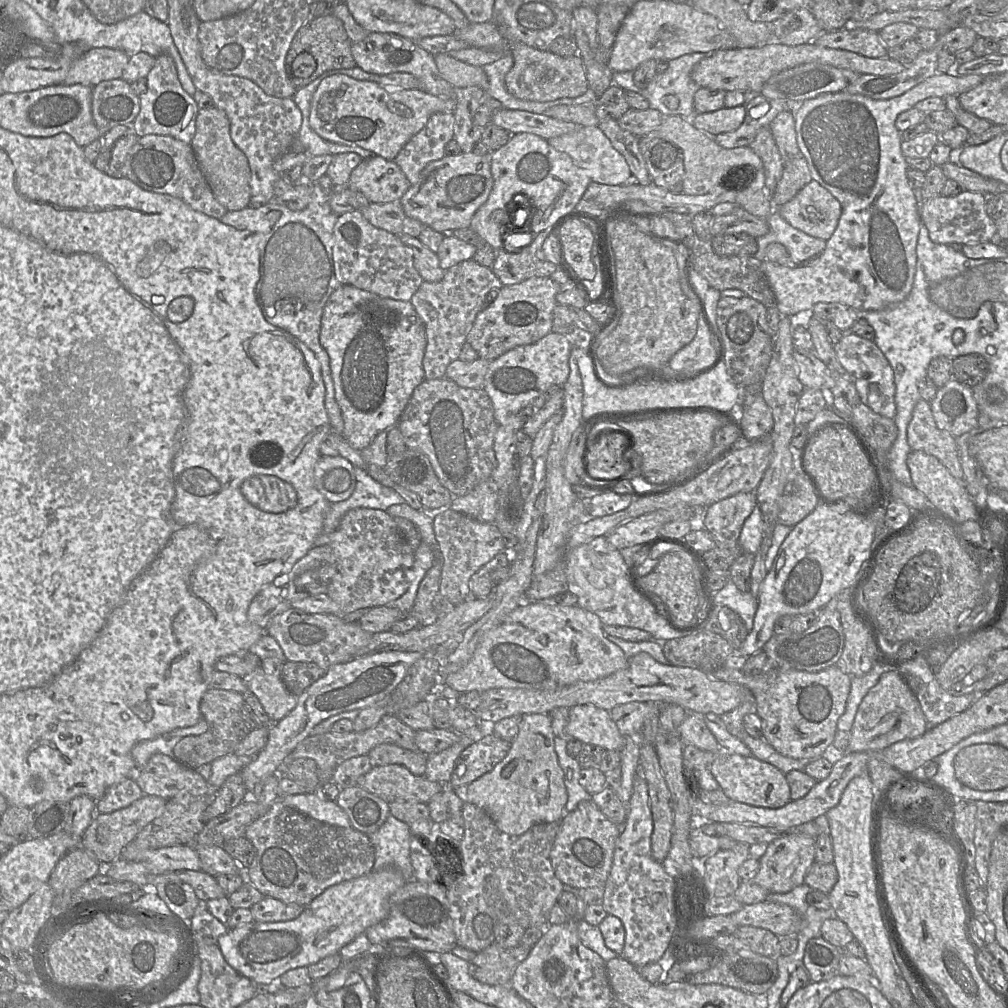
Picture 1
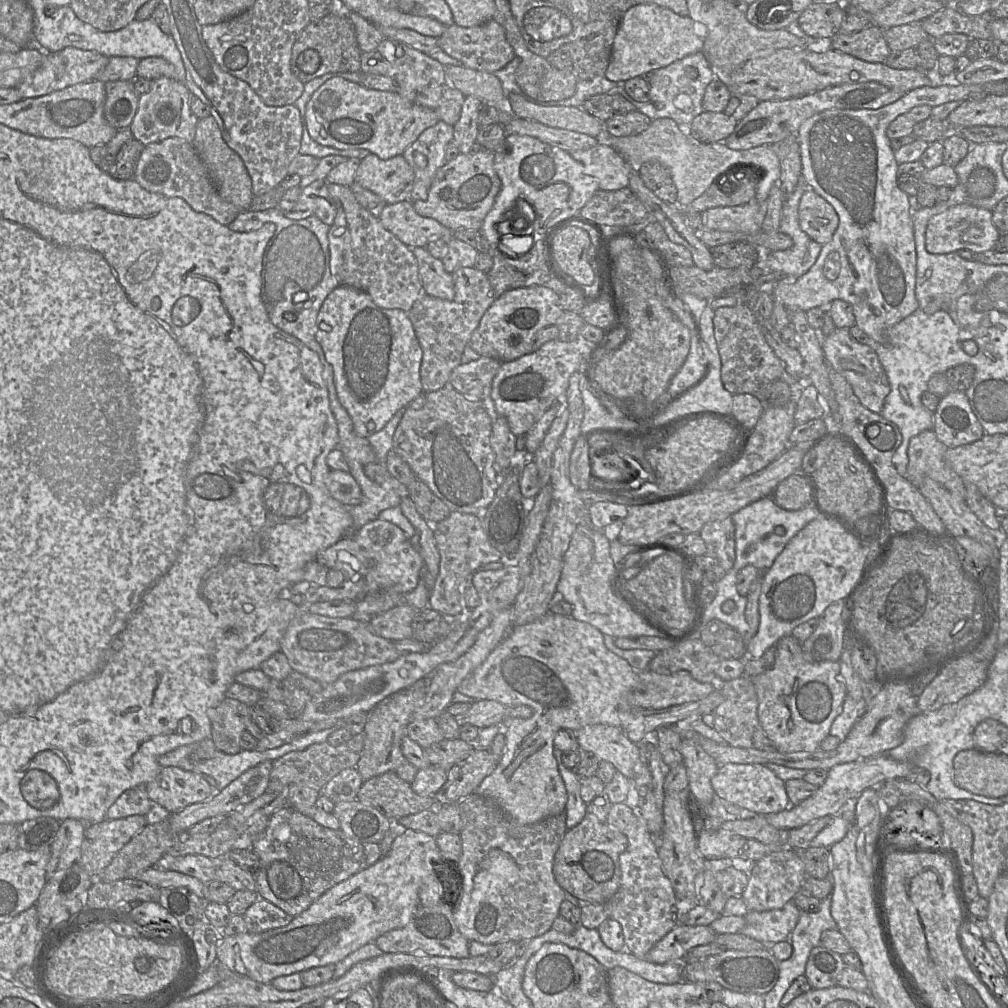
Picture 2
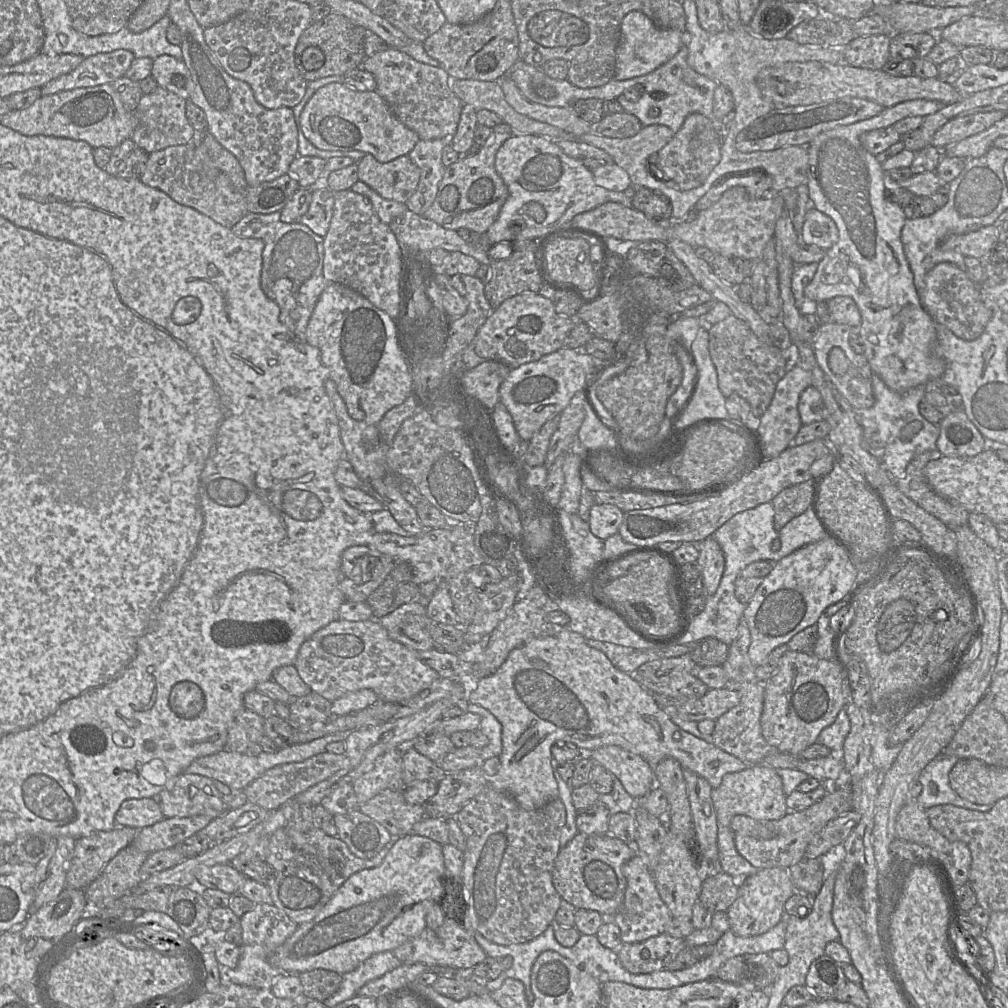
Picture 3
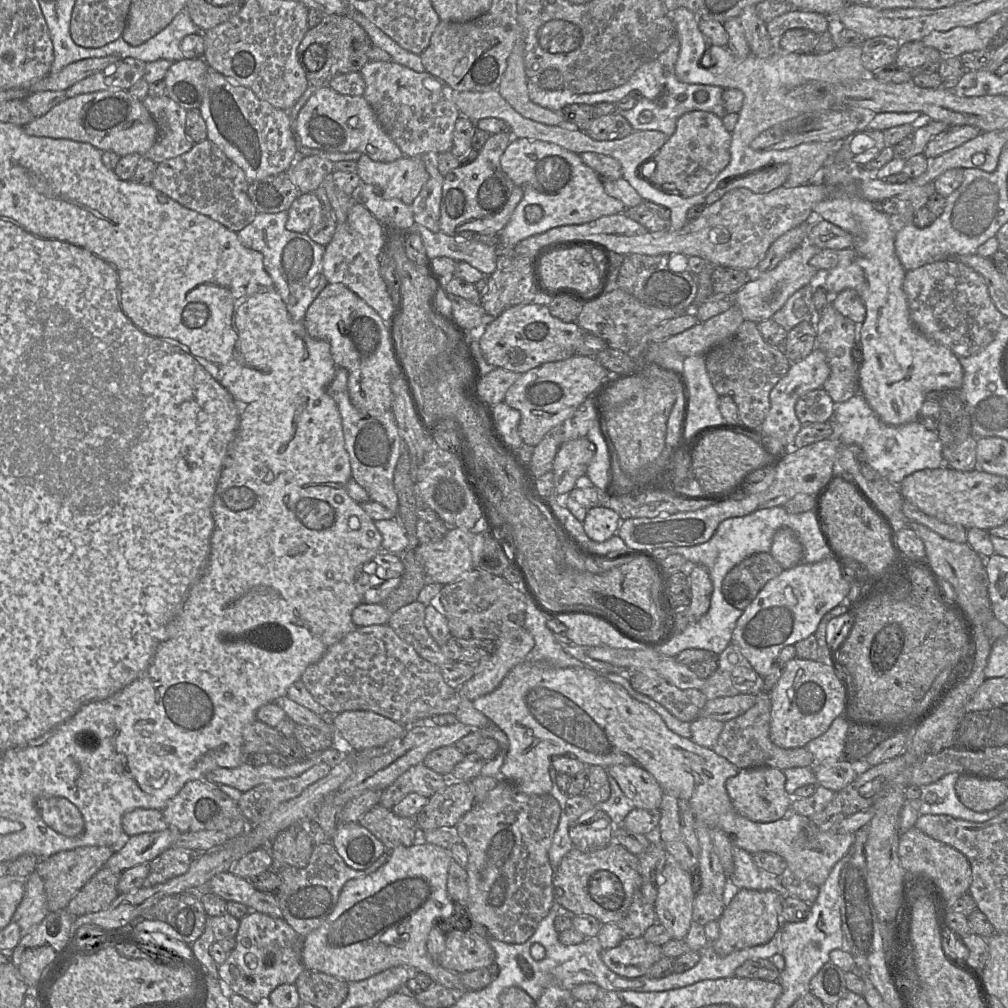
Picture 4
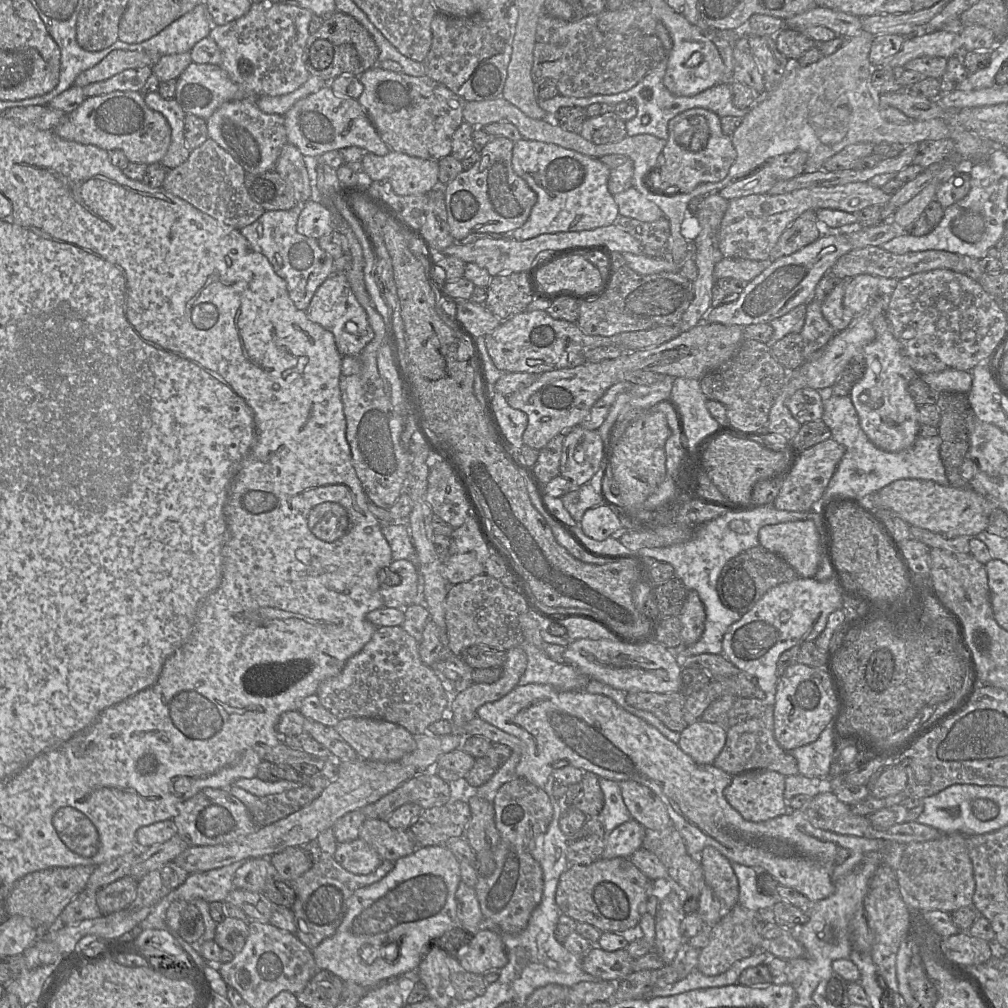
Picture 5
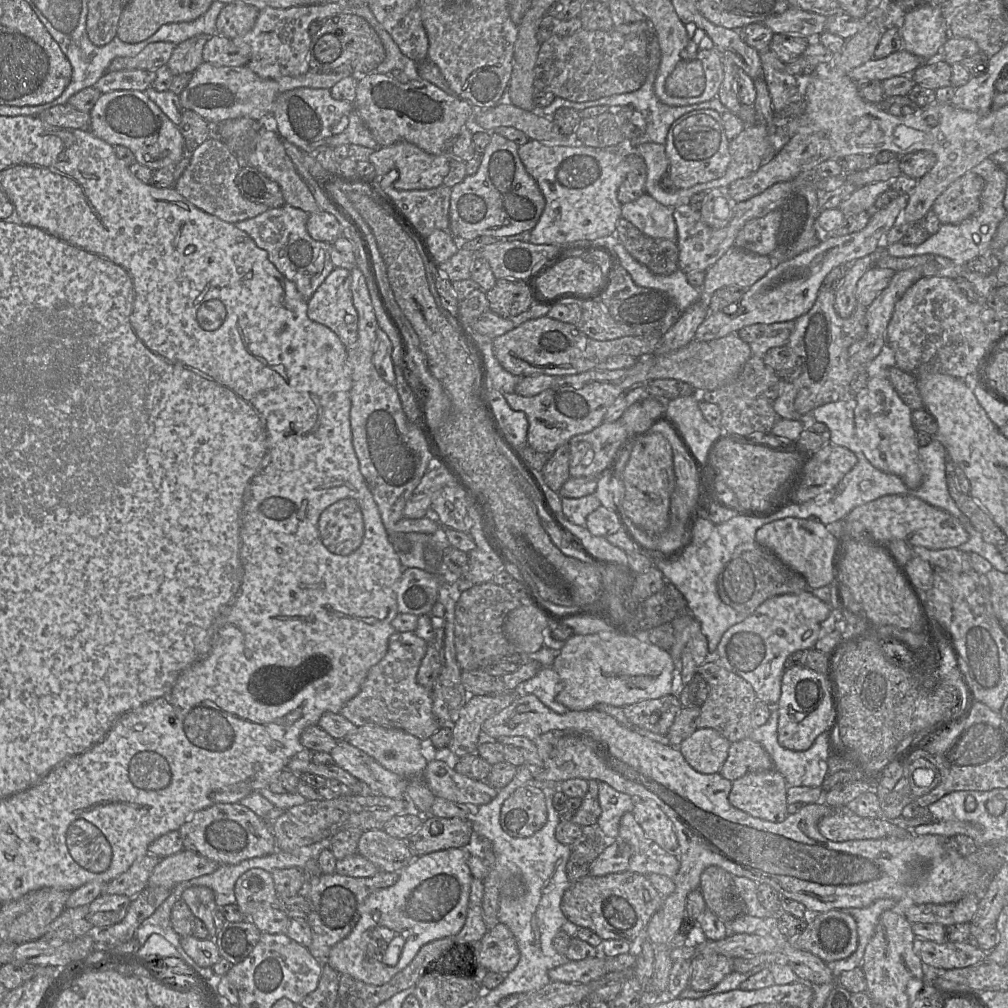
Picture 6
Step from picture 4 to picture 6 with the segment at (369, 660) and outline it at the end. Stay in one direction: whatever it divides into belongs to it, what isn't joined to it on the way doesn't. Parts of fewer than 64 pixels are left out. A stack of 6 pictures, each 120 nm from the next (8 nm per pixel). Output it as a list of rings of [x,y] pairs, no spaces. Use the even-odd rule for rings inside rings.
[[[413,631],[393,633],[386,655],[369,670],[359,692],[343,706],[339,714],[357,727],[378,725],[395,728],[422,742],[428,740],[440,728],[440,723],[433,714],[431,691],[417,681],[418,669],[427,646],[428,642]]]

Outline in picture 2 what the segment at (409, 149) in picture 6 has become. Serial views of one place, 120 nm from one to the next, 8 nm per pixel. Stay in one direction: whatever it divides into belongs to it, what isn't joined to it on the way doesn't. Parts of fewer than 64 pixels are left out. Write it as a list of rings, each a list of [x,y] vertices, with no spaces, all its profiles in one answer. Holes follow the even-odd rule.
[[[370,153],[361,160],[354,182],[375,193],[387,204],[410,200],[414,171],[402,155],[383,160]]]

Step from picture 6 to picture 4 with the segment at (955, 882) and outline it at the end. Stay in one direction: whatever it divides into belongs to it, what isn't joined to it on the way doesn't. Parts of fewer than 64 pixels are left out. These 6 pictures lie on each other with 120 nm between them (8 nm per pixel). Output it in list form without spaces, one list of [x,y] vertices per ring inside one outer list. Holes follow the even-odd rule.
[[[526,660],[516,665],[494,691],[472,703],[508,737],[509,749],[500,769],[500,778],[513,783],[525,794],[551,794],[550,766],[558,756],[572,756],[586,766],[598,765],[605,769],[613,765],[637,764],[657,780],[664,793],[687,801],[698,825],[723,830],[734,846],[750,854],[773,852],[780,855],[787,863],[787,873],[819,887],[854,842],[854,834],[822,832],[809,818],[797,813],[770,823],[753,822],[741,816],[734,809],[725,787],[726,781],[739,773],[736,765],[712,748],[702,747],[691,738],[674,733],[648,705],[637,701],[622,686],[589,667],[557,668]]]

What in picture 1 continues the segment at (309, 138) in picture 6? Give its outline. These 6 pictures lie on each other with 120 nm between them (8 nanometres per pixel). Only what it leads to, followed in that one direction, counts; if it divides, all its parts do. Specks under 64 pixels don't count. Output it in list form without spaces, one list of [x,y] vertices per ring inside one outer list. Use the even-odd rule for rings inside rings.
[[[334,74],[324,78],[313,93],[309,123],[311,128],[325,140],[348,146],[359,146],[374,155],[393,160],[403,146],[427,124],[432,114],[454,112],[455,106],[455,97],[442,98],[418,88],[388,91],[373,81]]]

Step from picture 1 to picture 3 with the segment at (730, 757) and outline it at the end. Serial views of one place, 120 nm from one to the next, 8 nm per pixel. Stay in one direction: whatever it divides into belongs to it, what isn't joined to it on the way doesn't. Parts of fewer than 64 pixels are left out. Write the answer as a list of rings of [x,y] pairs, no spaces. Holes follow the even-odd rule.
[[[753,765],[739,772],[724,775],[721,784],[712,791],[718,828],[729,827],[736,815],[758,821],[778,820],[788,813],[782,778],[769,766]]]

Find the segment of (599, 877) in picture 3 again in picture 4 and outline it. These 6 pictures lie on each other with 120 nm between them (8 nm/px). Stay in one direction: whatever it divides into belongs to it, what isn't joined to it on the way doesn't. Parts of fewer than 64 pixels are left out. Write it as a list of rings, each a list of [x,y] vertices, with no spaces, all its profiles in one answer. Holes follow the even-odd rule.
[[[614,840],[606,847],[591,852],[572,848],[554,874],[554,900],[575,916],[587,915],[601,924],[618,924],[626,916],[641,884],[638,856]]]

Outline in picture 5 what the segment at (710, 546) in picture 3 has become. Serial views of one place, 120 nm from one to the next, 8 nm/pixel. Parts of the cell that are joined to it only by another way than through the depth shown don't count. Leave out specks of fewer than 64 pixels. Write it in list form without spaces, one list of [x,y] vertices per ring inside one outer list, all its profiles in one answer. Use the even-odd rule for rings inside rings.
[[[688,590],[685,605],[679,617],[683,645],[689,647],[699,641],[705,630],[705,608],[696,591]]]

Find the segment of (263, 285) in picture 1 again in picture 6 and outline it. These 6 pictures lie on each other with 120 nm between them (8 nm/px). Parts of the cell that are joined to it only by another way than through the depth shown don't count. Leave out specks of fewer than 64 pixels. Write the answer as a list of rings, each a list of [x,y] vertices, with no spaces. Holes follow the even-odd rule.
[[[284,204],[278,208],[270,208],[254,218],[234,223],[238,229],[246,232],[259,248],[267,252],[269,260],[285,278],[295,283],[305,301],[312,297],[334,269],[331,244],[314,240],[307,231],[309,215],[301,209]]]

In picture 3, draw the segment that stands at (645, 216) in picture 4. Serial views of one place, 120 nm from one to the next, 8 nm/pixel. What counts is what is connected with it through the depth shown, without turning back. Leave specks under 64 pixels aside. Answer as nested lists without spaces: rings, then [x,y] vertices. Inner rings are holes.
[[[635,187],[631,206],[658,223],[673,223],[672,204],[661,192],[646,187]]]

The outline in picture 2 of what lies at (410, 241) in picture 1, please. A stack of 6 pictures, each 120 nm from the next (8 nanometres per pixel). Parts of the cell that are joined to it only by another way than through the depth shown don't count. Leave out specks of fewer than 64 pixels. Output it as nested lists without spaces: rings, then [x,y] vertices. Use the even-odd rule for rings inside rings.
[[[414,247],[411,250],[417,260],[424,293],[452,300],[455,296],[453,277],[445,270],[442,260],[432,256],[424,247]]]

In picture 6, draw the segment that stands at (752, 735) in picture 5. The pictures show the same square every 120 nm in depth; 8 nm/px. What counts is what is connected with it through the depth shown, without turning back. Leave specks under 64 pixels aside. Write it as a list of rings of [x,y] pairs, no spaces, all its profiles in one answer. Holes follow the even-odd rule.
[[[747,737],[730,745],[726,761],[719,773],[730,781],[750,772],[774,769],[774,763],[764,747]]]

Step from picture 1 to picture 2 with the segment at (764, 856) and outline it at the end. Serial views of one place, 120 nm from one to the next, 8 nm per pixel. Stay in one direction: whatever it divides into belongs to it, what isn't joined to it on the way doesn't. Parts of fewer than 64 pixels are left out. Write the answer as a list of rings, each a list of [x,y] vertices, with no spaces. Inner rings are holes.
[[[789,847],[771,853],[755,863],[741,897],[748,912],[781,909],[788,901],[793,900],[794,896],[801,890],[805,878],[806,873],[800,851]]]

